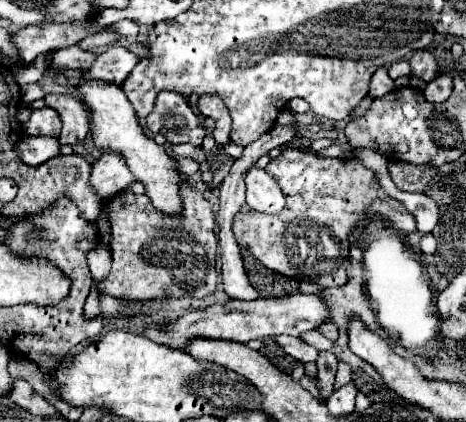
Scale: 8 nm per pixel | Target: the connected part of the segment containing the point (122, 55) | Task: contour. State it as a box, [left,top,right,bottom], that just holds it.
[83,45,141,85]

